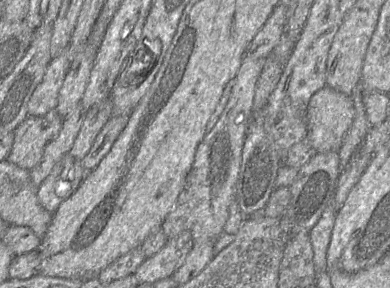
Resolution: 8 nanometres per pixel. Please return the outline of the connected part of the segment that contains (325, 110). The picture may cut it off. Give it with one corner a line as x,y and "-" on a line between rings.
328,86
316,92
307,109
307,141
320,153
338,151
355,116
351,97

